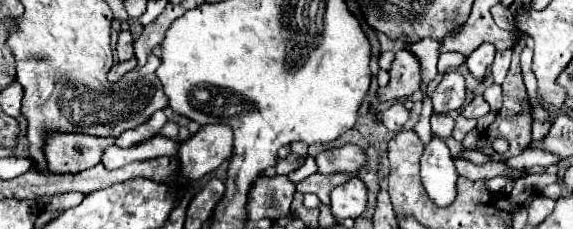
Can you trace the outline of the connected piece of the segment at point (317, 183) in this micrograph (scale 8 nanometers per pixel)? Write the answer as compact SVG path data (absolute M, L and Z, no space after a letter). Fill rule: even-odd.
M314 173L310 177L306 177L304 181L296 183L296 191L306 195L307 193L316 193L320 197L323 204L330 204L330 192L340 183L344 183L348 179L348 175L322 175L322 173Z

